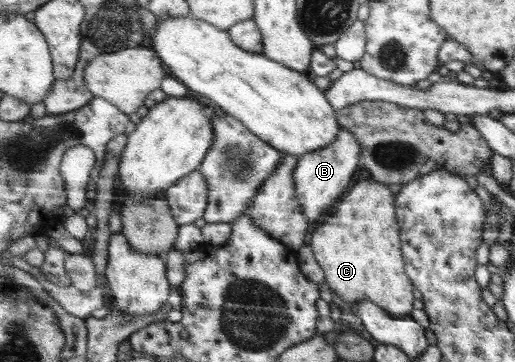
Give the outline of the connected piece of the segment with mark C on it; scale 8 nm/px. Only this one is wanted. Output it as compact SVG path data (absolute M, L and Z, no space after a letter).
M372 177L358 181L336 206L330 208L324 221L314 226L307 242L324 271L325 283L343 301L354 305L370 300L386 312L399 316L412 311L414 287L404 272L394 203L395 195L387 184Z

